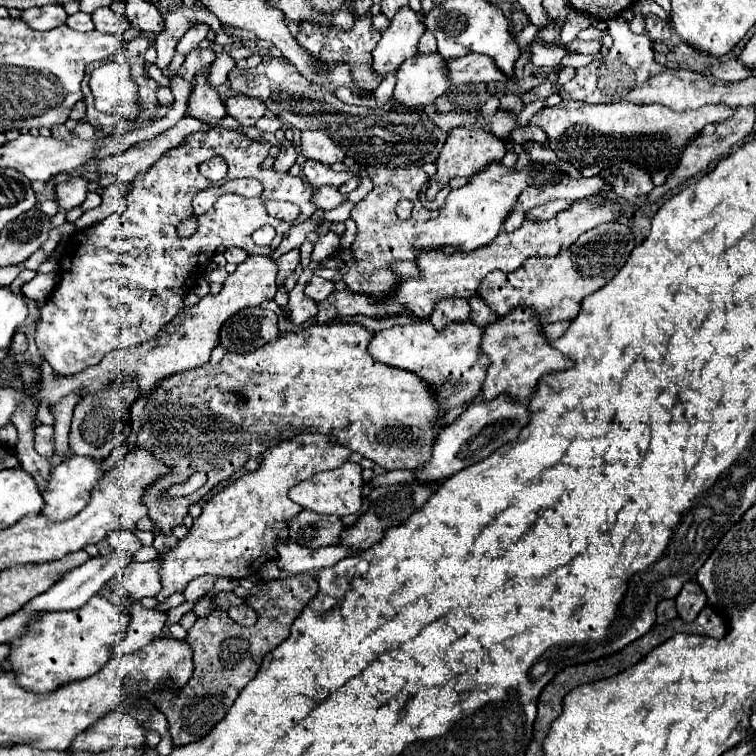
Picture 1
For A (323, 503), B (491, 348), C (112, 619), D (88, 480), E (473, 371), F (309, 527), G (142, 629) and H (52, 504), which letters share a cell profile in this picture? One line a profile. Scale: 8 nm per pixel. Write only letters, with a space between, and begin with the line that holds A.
A
B
C
D H
E
F
G

